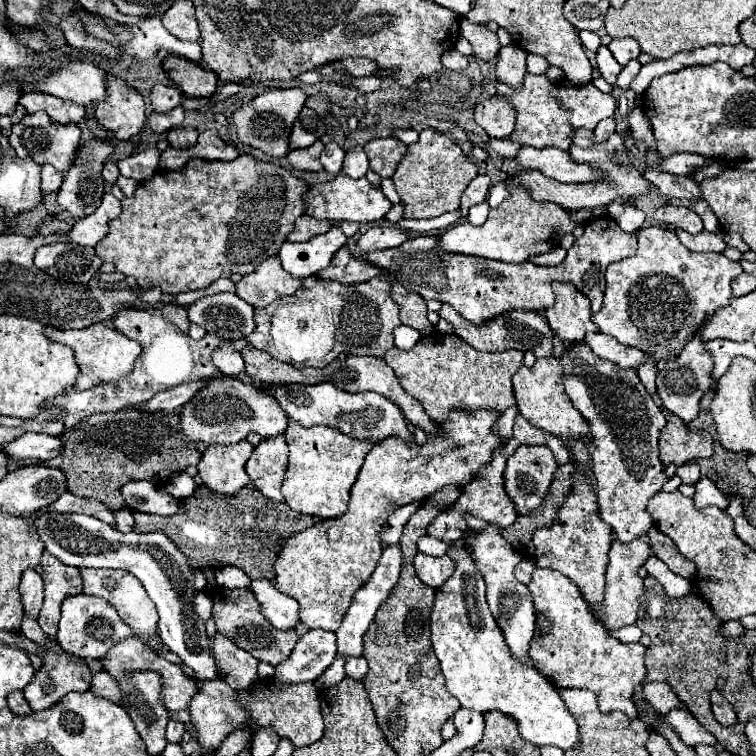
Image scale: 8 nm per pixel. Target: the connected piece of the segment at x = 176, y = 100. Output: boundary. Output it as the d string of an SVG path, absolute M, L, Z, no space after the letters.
M154 85L150 93L150 101L156 113L166 113L180 105L180 91L176 87L166 87L166 85Z

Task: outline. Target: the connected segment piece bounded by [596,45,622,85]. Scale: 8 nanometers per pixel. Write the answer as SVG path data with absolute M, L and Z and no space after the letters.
M600 45L600 49L596 51L596 61L598 61L598 69L600 69L602 77L604 77L610 85L614 85L618 73L622 71L622 67L620 67L620 63L610 55L610 49L604 47L604 45Z

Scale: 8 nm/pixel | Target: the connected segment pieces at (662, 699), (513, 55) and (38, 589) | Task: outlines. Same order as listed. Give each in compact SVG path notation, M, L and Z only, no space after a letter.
M648 683L644 687L644 697L658 715L668 715L670 709L686 709L666 683Z
M516 45L502 47L496 63L496 79L508 85L510 89L516 89L516 91L522 89L524 75L526 75L526 55L528 53Z
M28 569L22 573L22 581L20 581L20 597L22 597L22 605L24 605L24 613L32 619L38 617L40 607L42 607L42 599L44 599L44 587L42 587L42 577L34 571Z

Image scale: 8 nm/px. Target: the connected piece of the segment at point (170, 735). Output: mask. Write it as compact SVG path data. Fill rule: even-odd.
M168 721L168 727L166 727L166 739L168 739L170 743L180 743L182 733L184 733L184 723Z

